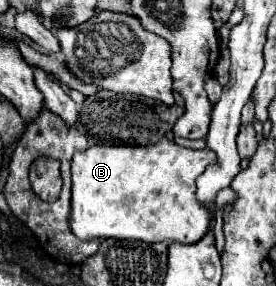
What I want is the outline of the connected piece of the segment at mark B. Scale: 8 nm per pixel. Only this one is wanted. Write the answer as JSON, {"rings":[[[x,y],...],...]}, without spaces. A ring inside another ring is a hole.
{"rings":[[[160,139],[156,145],[96,145],[84,153],[76,153],[72,161],[72,233],[80,239],[132,239],[132,241],[170,241],[192,245],[210,229],[212,213],[196,199],[196,177],[208,165],[216,163],[216,153],[208,147],[186,149],[170,139]]]}

